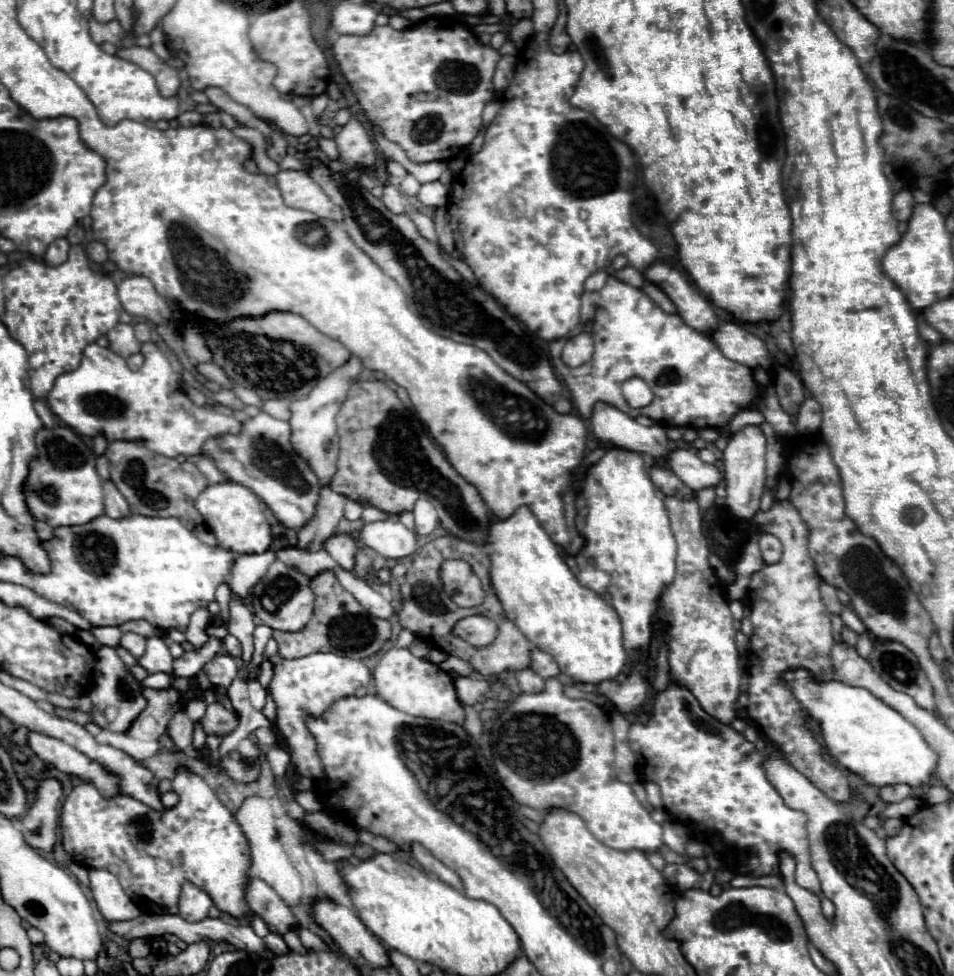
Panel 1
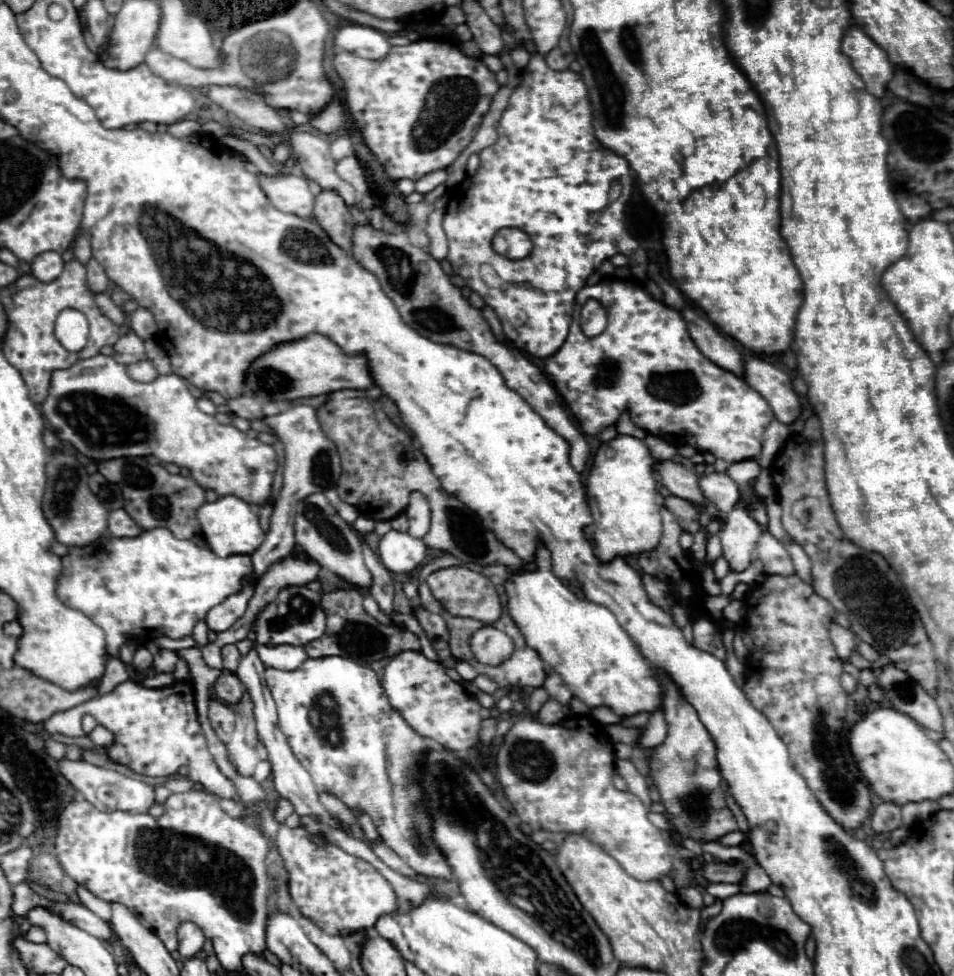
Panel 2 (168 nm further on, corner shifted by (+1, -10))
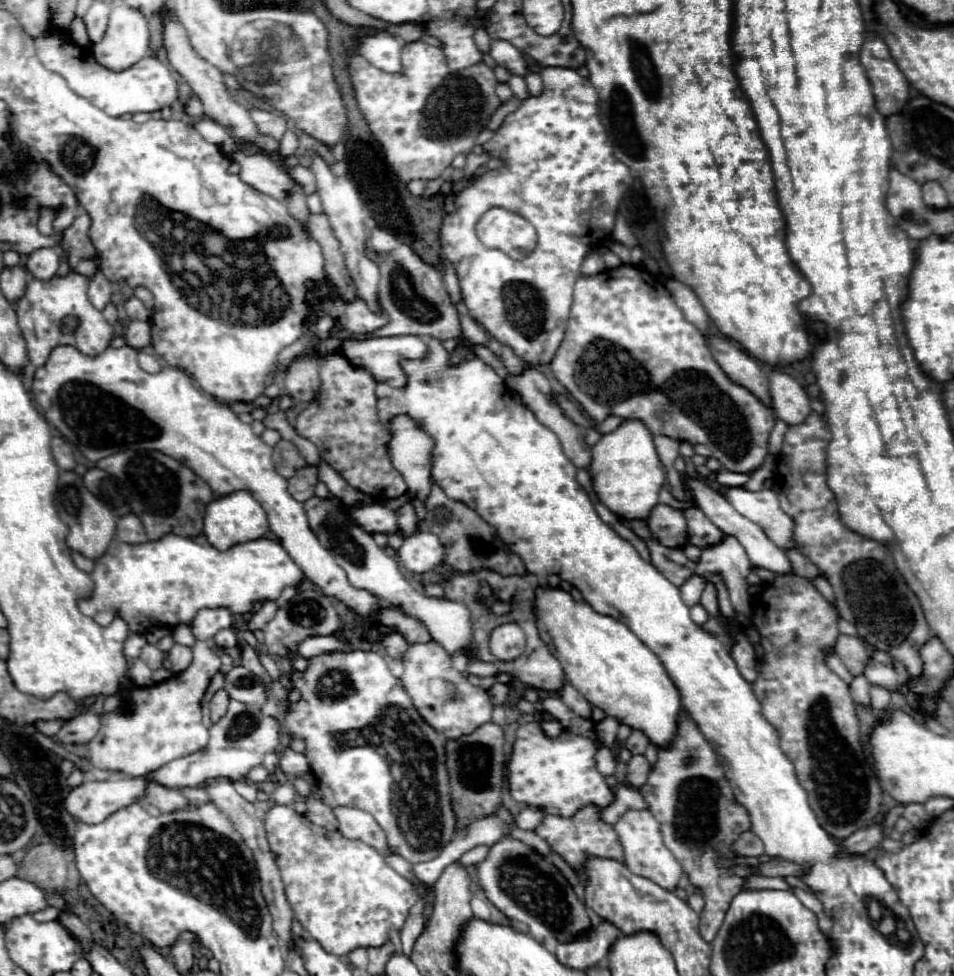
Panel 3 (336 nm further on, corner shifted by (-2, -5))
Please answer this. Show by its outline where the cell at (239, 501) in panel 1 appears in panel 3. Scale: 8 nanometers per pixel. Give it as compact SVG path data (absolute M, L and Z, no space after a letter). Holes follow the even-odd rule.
M238 491L238 493L232 493L232 495L220 497L220 499L212 501L206 509L204 535L206 535L208 543L212 547L216 547L218 551L226 551L226 549L230 549L232 545L238 545L238 543L254 541L258 537L264 537L266 533L268 533L266 513L258 505L258 501L254 501L254 497L250 497L250 493L246 493L246 491Z

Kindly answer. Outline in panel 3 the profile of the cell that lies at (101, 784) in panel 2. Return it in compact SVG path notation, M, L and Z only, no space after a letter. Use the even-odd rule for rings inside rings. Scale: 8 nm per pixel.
M150 785L146 789L146 793L144 793L142 803L158 807L162 813L172 813L172 811L188 809L190 807L188 799L180 791L166 789L166 787L160 787L160 785Z

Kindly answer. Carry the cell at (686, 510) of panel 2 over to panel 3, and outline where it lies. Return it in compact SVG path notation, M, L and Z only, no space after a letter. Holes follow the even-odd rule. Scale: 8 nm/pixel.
M698 507L684 509L688 521L688 541L700 549L712 547L724 539L724 533L708 521L708 517Z

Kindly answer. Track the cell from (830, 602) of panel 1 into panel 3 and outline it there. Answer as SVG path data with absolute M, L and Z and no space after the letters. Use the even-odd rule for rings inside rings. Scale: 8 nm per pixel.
M840 635L836 641L836 653L842 659L842 663L846 665L846 669L858 677L864 673L864 665L870 659L870 651L866 649L866 643L860 637L848 637L848 635Z

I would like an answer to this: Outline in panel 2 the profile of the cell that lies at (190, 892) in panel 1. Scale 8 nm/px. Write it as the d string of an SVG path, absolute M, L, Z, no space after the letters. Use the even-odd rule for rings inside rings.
M183 922L177 928L177 936L179 936L179 954L183 958L195 956L205 944L205 934L195 922Z

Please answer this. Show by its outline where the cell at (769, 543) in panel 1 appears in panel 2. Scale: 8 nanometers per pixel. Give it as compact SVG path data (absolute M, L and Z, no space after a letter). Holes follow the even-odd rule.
M763 532L761 534L753 556L763 562L765 574L781 574L781 576L787 576L787 574L793 574L795 572L789 552L769 532Z

